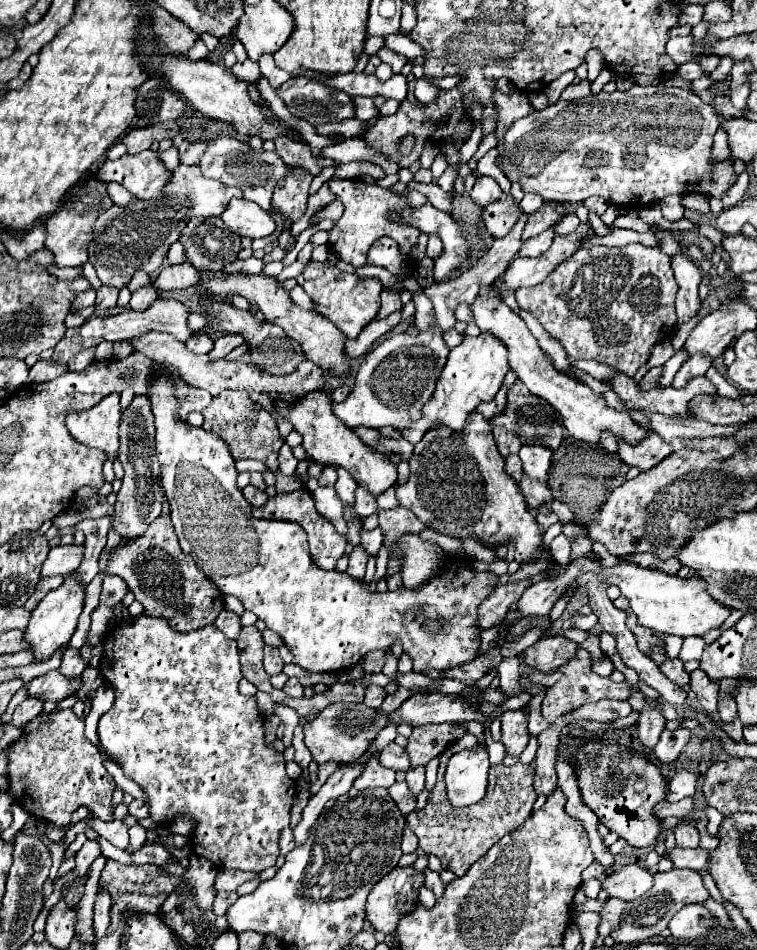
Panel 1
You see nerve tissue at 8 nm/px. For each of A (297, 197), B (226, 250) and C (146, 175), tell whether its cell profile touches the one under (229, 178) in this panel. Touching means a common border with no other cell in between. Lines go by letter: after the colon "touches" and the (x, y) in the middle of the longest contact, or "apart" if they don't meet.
A: touches (276, 184)
B: apart
C: apart

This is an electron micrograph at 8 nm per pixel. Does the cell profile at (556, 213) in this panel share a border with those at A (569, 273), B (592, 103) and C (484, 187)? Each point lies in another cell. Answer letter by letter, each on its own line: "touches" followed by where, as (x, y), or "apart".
A: apart
B: touches (555, 202)
C: apart

